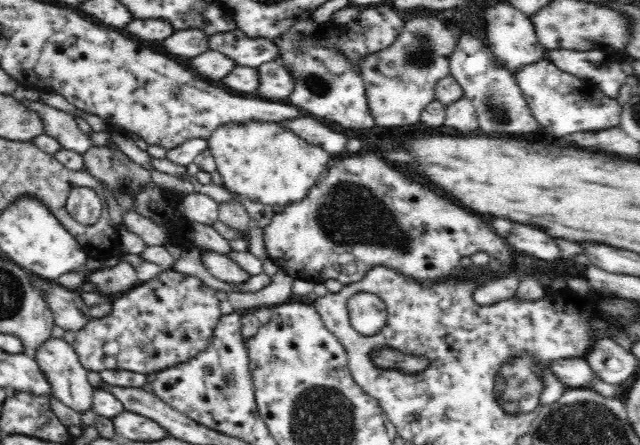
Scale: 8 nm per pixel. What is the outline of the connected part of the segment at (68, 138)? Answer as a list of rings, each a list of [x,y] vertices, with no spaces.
[[[43,100],[32,101],[30,108],[39,114],[45,134],[57,139],[61,147],[80,154],[91,149],[92,141],[77,126],[71,114],[47,105]]]

